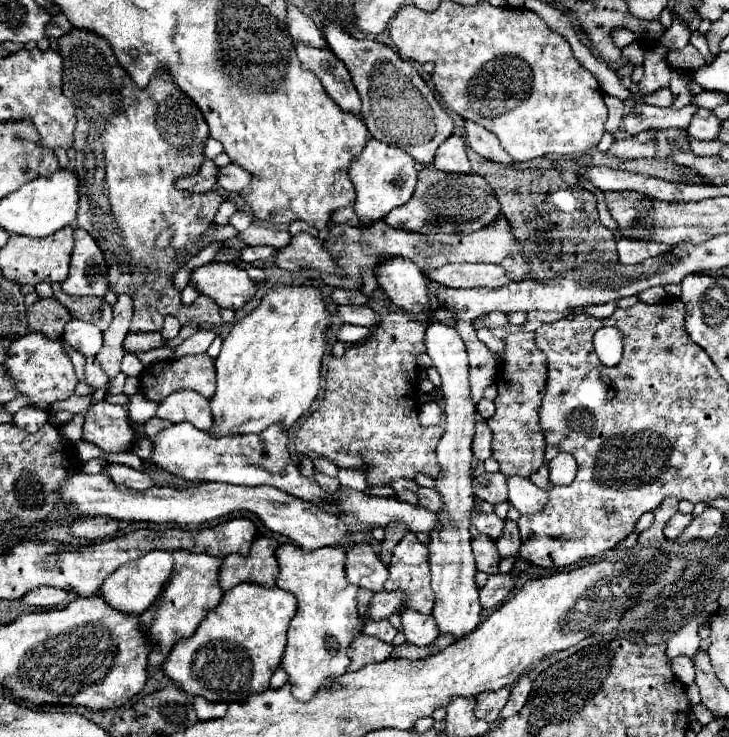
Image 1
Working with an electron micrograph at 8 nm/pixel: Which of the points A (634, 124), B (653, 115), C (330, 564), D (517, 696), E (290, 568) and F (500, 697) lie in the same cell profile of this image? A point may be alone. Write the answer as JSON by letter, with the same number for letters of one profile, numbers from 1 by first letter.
{"A":1,"B":1,"C":2,"D":3,"E":2,"F":4}

